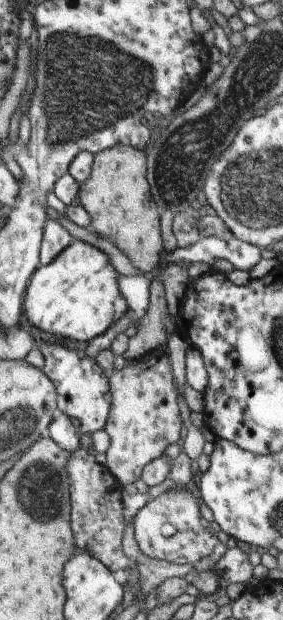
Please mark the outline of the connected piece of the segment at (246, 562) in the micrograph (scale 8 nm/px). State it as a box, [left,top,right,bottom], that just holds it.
[214,545,254,584]

